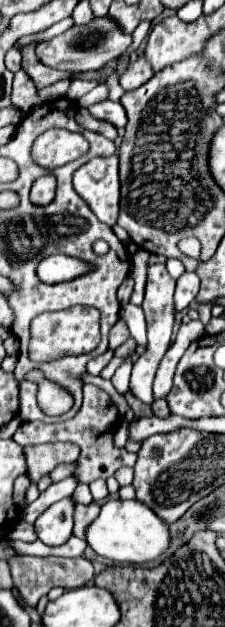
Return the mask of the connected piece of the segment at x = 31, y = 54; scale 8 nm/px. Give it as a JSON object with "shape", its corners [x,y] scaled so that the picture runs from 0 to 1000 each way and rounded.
{"shape":[[[129,72],[102,75],[89,83],[98,88],[93,110],[102,110],[138,126],[147,126],[164,145],[182,145],[191,139],[236,136],[244,129],[307,126],[316,123],[316,115],[280,115],[191,104],[182,97],[164,97],[156,73],[160,72]]]}

